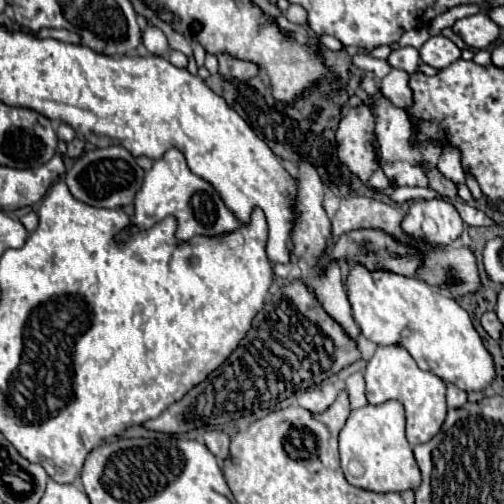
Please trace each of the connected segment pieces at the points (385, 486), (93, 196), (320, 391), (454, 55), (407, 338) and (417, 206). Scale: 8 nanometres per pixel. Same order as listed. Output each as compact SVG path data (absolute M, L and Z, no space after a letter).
M396 400L380 406L366 404L350 412L344 428L340 430L340 460L346 480L372 492L414 490L422 480L412 448L404 434L404 406L400 406Z
M122 146L88 150L74 162L74 166L66 174L66 186L70 194L76 200L96 208L122 208L132 204L134 196L140 190L142 180L144 180L144 170L136 164L134 156Z
M322 384L316 388L304 390L298 396L298 404L312 414L322 414L332 406L336 396L338 396L338 388L334 384Z
M432 36L422 48L420 48L420 58L430 64L432 68L446 68L452 62L456 62L460 58L462 50L446 36Z
M352 266L348 272L348 288L350 288L350 304L352 304L352 314L354 320L358 322L362 334L380 344L402 344L410 356L416 360L418 368L428 370L442 378L444 382L450 382L464 392L484 392L496 378L496 366L492 354L486 350L480 334L472 326L472 320L468 312L446 292L438 290L436 286L426 284L424 280L418 278L408 278L408 276L398 276L392 272L374 272L370 274L364 266Z
M420 200L414 202L402 222L406 234L428 240L430 244L450 246L464 232L464 222L456 206L448 200Z

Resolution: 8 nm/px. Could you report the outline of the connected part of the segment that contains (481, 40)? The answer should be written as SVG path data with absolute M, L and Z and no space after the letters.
M474 14L468 18L460 18L454 22L452 32L456 36L460 36L466 46L476 48L476 50L484 50L488 48L500 34L500 28L486 16L486 14Z

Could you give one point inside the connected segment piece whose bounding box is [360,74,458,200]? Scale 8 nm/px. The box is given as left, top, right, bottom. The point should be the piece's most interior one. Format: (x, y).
(405, 164)

